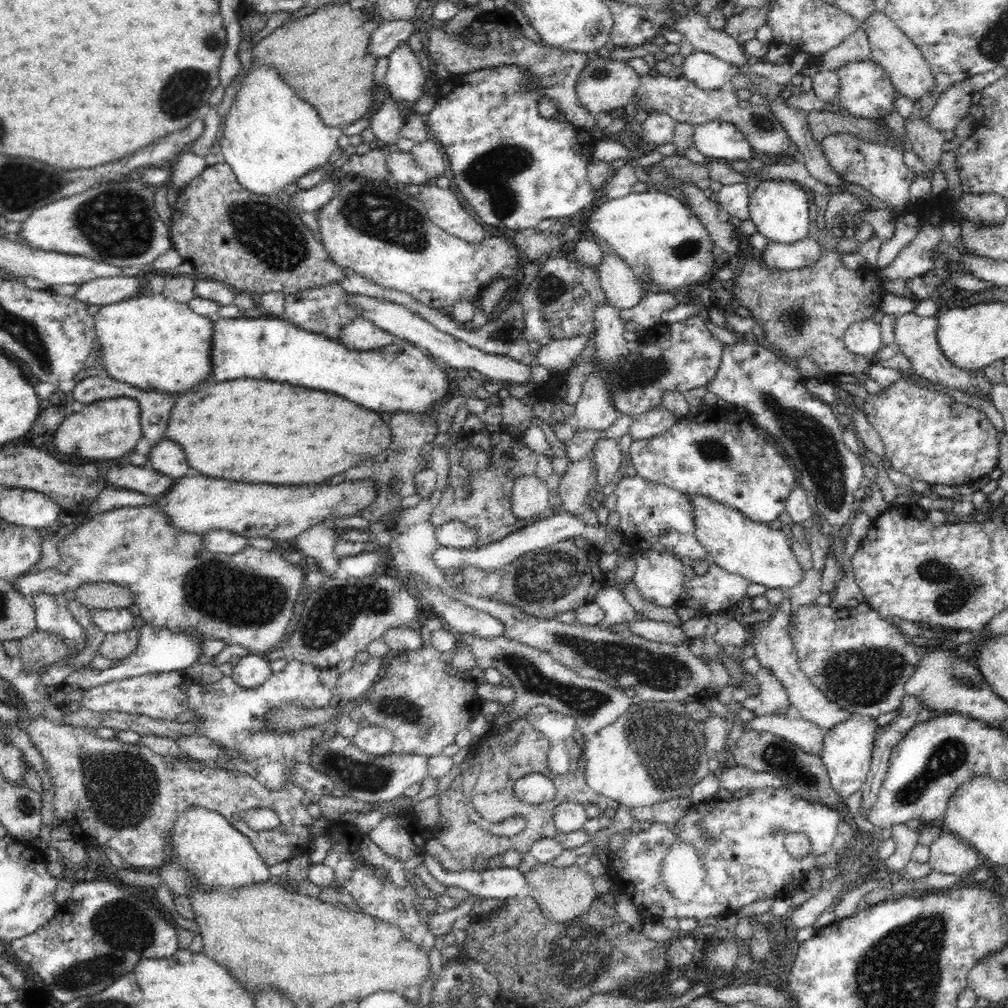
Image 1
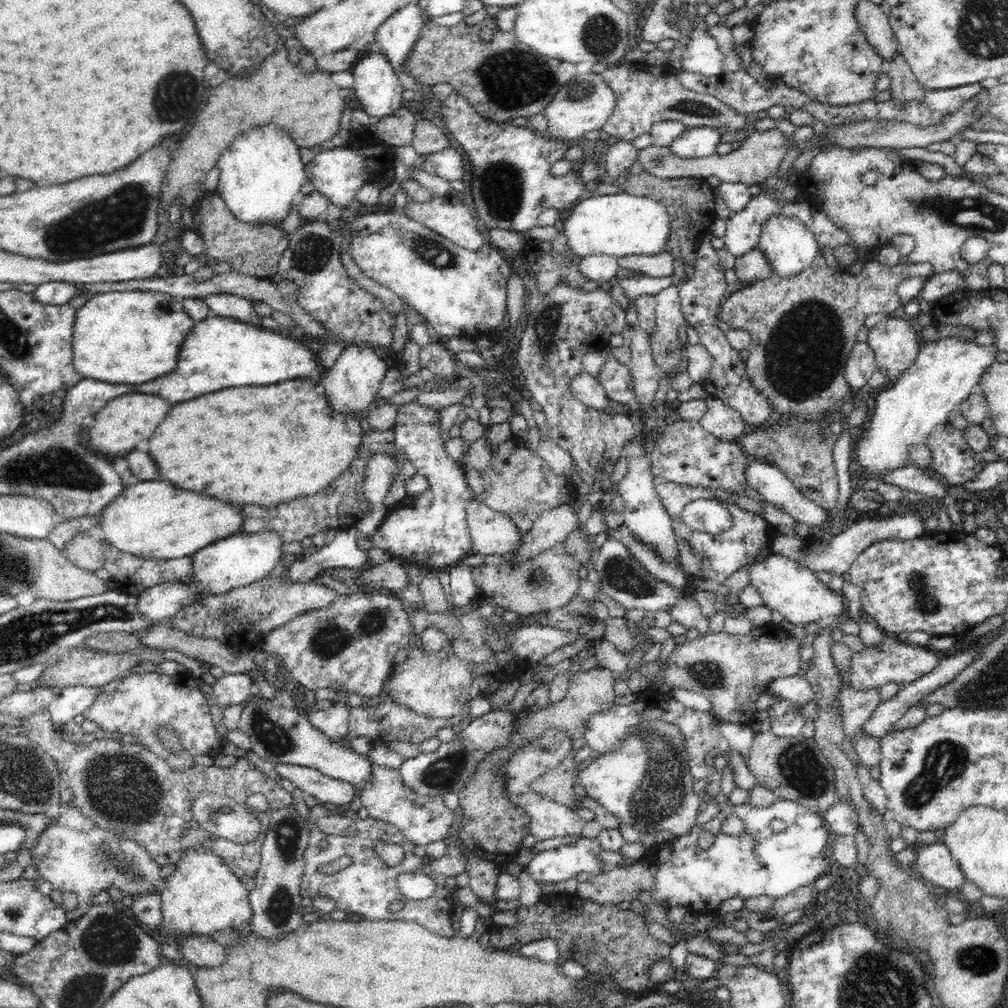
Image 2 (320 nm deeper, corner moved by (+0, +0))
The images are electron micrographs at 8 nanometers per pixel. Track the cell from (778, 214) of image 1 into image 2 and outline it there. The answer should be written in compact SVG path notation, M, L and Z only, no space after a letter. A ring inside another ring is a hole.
M774 214L762 226L757 248L763 252L770 263L772 275L780 278L789 278L801 274L805 268L811 266L815 256L819 253L818 241L799 220Z

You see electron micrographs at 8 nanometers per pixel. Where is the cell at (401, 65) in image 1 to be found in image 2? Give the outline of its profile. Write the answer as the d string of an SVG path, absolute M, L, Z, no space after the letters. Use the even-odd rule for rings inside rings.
M419 4L404 6L394 16L388 18L376 32L376 40L369 46L371 52L385 54L386 61L392 64L397 78L406 90L419 91L422 84L406 73L406 58L412 56L412 48L420 38L420 30L426 23L425 11Z

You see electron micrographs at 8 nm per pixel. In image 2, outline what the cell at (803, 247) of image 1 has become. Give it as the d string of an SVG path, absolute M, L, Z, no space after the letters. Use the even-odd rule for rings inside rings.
M758 248L736 257L733 269L736 273L737 286L754 285L772 276L770 263Z

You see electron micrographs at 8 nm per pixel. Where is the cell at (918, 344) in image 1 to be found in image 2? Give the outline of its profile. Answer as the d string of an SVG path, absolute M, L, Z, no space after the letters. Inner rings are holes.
M886 317L869 329L867 343L875 354L876 372L893 381L912 366L922 346L916 331L894 317Z

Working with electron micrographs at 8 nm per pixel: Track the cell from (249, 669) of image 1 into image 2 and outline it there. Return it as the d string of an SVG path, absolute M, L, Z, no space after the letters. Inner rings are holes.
M228 674L217 678L212 686L213 697L219 709L244 702L254 689L254 678L248 674Z

